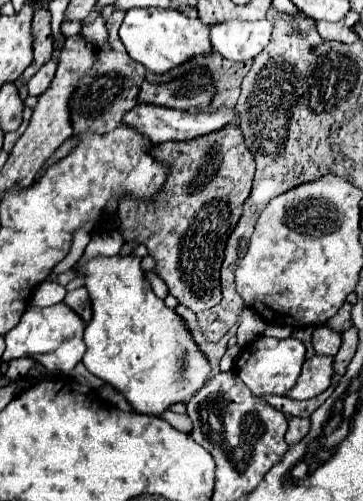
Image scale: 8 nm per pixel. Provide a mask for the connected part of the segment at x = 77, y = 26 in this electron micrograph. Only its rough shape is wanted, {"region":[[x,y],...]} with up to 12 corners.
{"region":[[65,18],[61,31],[66,38],[81,33],[81,20]]}

